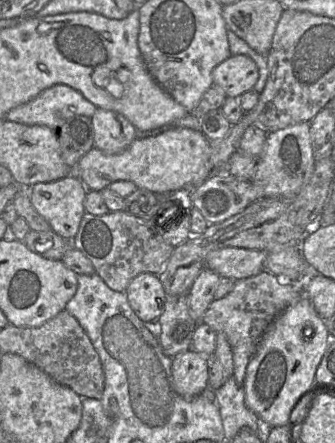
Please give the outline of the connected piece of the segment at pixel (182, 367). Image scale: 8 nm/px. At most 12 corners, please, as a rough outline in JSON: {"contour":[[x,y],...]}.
{"contour":[[188,349],[172,358],[184,398],[208,386],[210,358]]}

